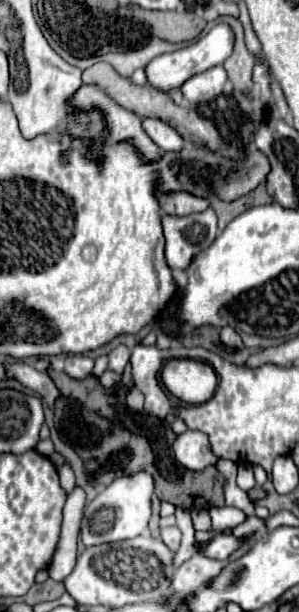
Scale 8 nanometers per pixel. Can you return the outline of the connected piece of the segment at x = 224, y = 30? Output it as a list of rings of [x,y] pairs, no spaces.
[[[217,24],[215,28],[211,28],[203,38],[199,38],[191,46],[179,48],[179,50],[169,52],[169,54],[161,54],[155,60],[151,60],[149,66],[147,66],[147,80],[149,80],[151,86],[155,86],[155,88],[159,88],[163,92],[169,92],[171,88],[181,86],[187,78],[191,78],[191,76],[195,76],[199,72],[205,72],[205,70],[209,70],[213,66],[223,64],[233,54],[233,46],[235,46],[233,28],[229,24]]]

